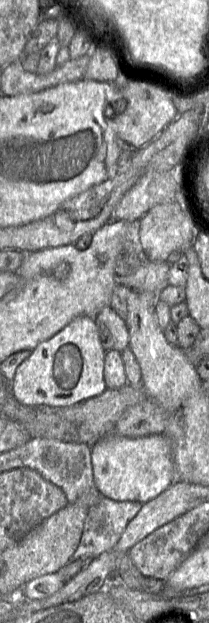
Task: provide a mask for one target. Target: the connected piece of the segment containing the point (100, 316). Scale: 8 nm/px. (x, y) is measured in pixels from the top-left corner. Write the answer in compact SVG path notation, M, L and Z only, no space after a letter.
M111 306L104 307L94 316L101 343L106 352L123 352L129 347L129 332L125 321Z

